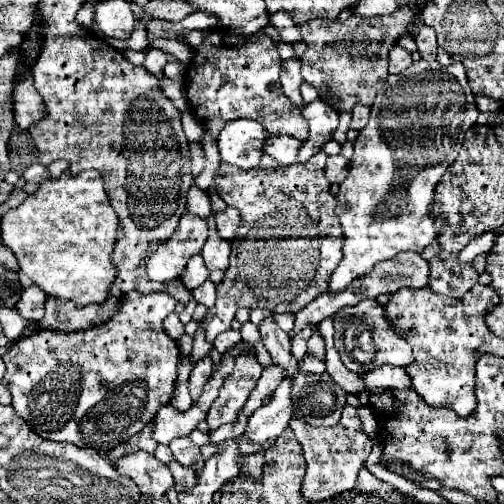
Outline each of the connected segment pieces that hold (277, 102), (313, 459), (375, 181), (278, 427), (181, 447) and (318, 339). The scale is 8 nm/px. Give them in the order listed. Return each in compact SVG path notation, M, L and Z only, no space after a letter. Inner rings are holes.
M212 28L202 32L194 30L184 40L192 48L192 60L190 60L190 70L186 78L186 96L190 102L190 110L202 120L206 132L210 132L214 140L220 128L224 128L224 124L234 118L256 120L264 128L268 128L270 134L288 134L302 142L308 138L308 124L304 124L304 118L300 116L300 108L294 106L282 92L282 86L280 86L282 58L278 54L276 42L270 36L256 34L244 40L244 36L232 36L230 32L224 32L224 28Z
M292 418L290 428L298 440L298 444L304 450L306 458L306 476L302 482L302 494L308 502L320 502L328 500L336 494L342 494L346 490L352 490L356 484L358 470L364 466L370 450L372 450L372 440L358 430L346 430L340 424L336 426L312 426L304 420Z
M418 60L398 76L388 76L370 106L370 122L354 142L352 168L336 196L336 216L344 230L344 258L332 272L330 292L342 292L352 280L398 252L422 252L438 238L428 210L436 184L456 160L464 134L478 120L474 98L460 62L442 66Z
M286 376L276 388L274 396L270 398L270 404L258 408L248 420L248 426L244 430L244 436L248 440L262 444L268 438L276 438L286 430L288 420L292 418L294 412L290 390L292 390L292 378Z
M176 438L176 440L172 440L170 450L172 450L174 458L176 458L182 466L192 468L192 466L198 464L198 468L194 468L196 474L200 474L200 468L204 468L204 460L202 460L200 448L198 448L190 438Z
M322 334L310 336L310 340L308 340L308 354L318 356L318 358L324 358L324 356L326 356L326 346L324 346Z

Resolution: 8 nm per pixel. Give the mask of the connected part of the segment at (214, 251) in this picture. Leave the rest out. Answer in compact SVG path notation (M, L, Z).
M212 216L208 218L210 222L210 236L202 248L202 258L208 266L208 270L228 270L228 256L230 256L230 244L226 240L222 240L216 232L216 226L212 224Z

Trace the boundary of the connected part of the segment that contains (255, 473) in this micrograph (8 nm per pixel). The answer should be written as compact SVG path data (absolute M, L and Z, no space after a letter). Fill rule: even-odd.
M256 452L256 454L248 456L248 460L244 460L244 464L240 466L240 476L260 478L262 476L262 468L264 468L264 454Z

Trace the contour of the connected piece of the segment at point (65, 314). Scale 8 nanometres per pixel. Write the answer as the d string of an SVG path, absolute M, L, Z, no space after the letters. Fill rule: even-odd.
M48 296L46 314L40 320L40 326L48 330L64 330L64 332L92 328L96 324L104 324L104 320L110 320L116 314L118 306L120 300L116 300L116 296L110 296L104 304L90 304L84 308L78 308L76 304L72 304L72 300L60 300Z

